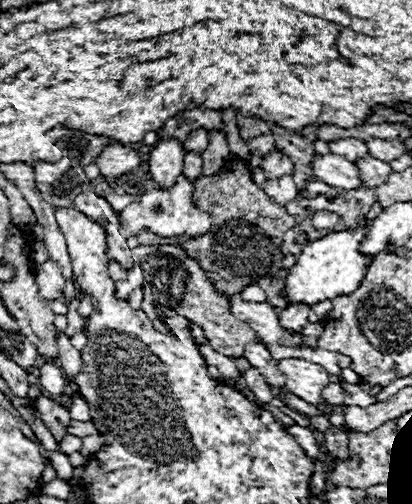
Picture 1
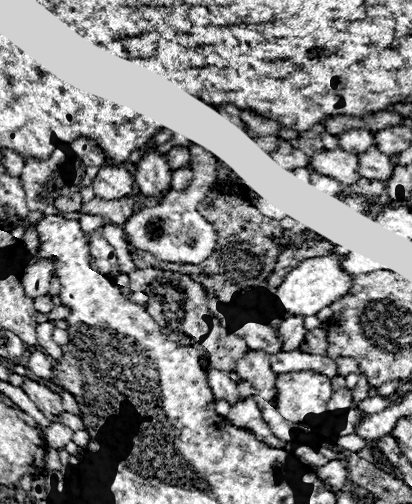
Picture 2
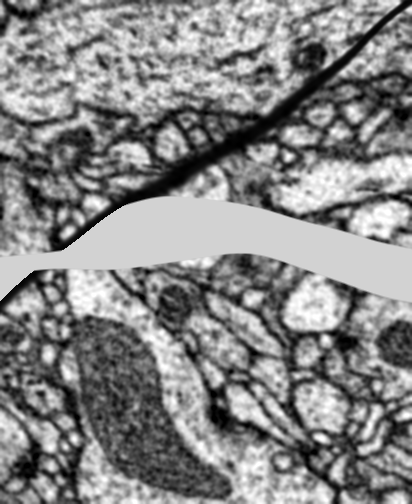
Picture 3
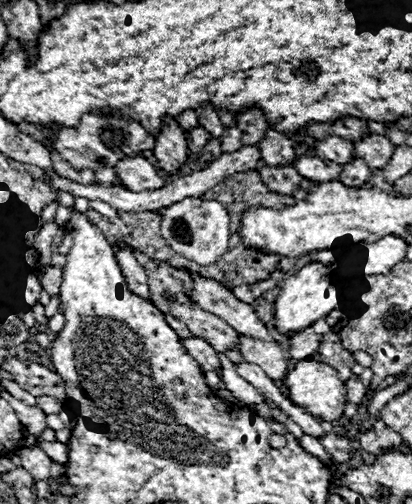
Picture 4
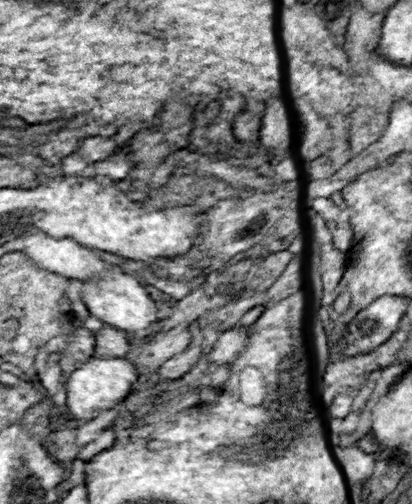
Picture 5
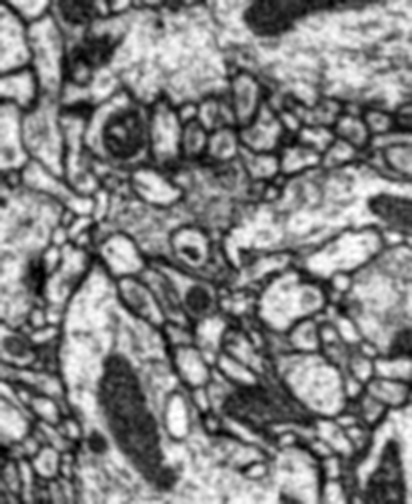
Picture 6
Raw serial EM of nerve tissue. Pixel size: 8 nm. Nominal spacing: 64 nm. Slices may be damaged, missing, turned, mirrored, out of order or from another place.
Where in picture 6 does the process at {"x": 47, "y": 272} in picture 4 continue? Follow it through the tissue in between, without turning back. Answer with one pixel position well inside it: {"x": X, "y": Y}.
{"x": 59, "y": 286}

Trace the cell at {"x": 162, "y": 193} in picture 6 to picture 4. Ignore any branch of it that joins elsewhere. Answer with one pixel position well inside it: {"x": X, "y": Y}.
{"x": 139, "y": 174}

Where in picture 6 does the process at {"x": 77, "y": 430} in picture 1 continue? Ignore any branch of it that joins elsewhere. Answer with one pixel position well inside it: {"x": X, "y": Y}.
{"x": 44, "y": 407}

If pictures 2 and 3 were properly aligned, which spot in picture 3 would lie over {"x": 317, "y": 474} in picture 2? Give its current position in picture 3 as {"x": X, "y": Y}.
{"x": 319, "y": 470}

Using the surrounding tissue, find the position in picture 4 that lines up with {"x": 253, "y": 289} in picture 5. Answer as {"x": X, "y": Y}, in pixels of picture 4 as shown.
{"x": 173, "y": 297}

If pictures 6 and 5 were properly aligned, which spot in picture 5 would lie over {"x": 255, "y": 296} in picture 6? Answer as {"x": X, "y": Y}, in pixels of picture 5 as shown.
{"x": 163, "y": 308}

